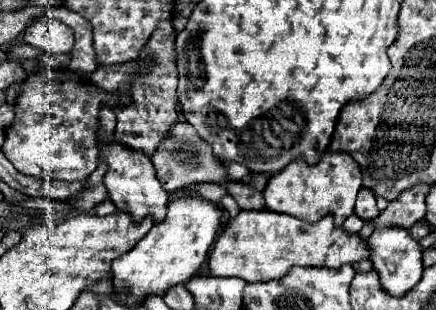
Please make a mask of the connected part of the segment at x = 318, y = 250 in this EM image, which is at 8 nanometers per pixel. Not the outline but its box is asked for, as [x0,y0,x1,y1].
[208,211,370,283]

